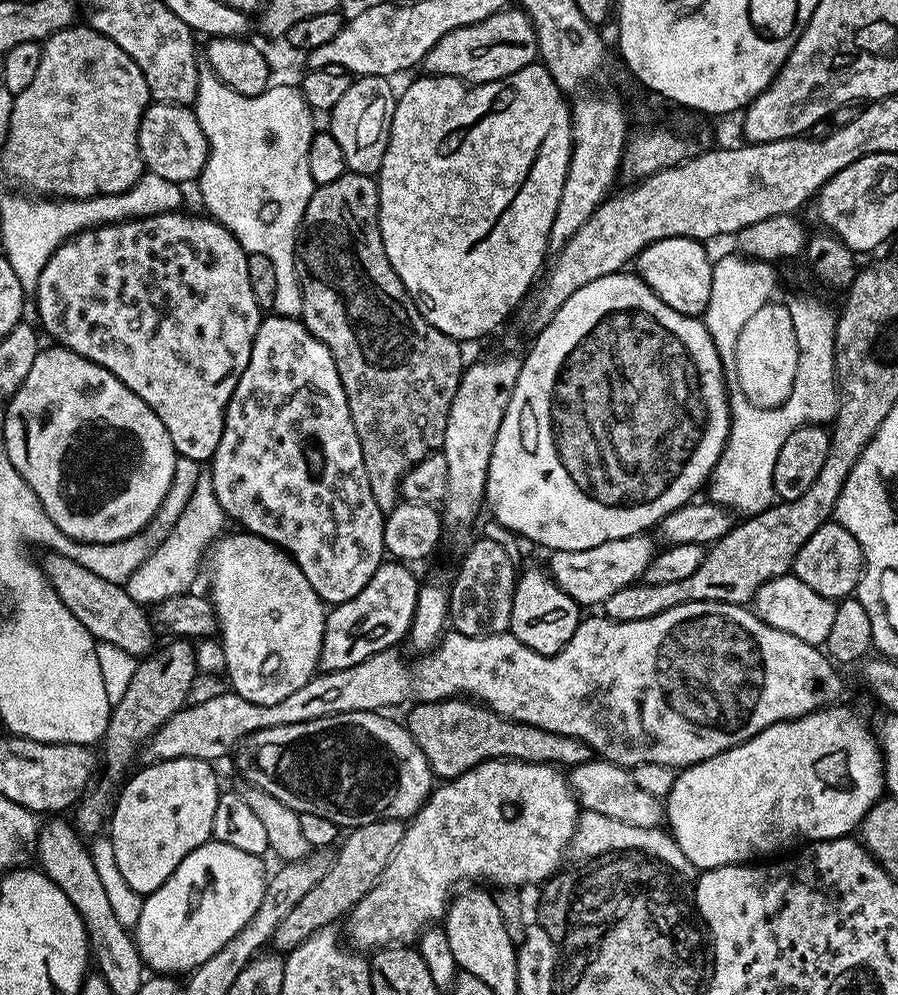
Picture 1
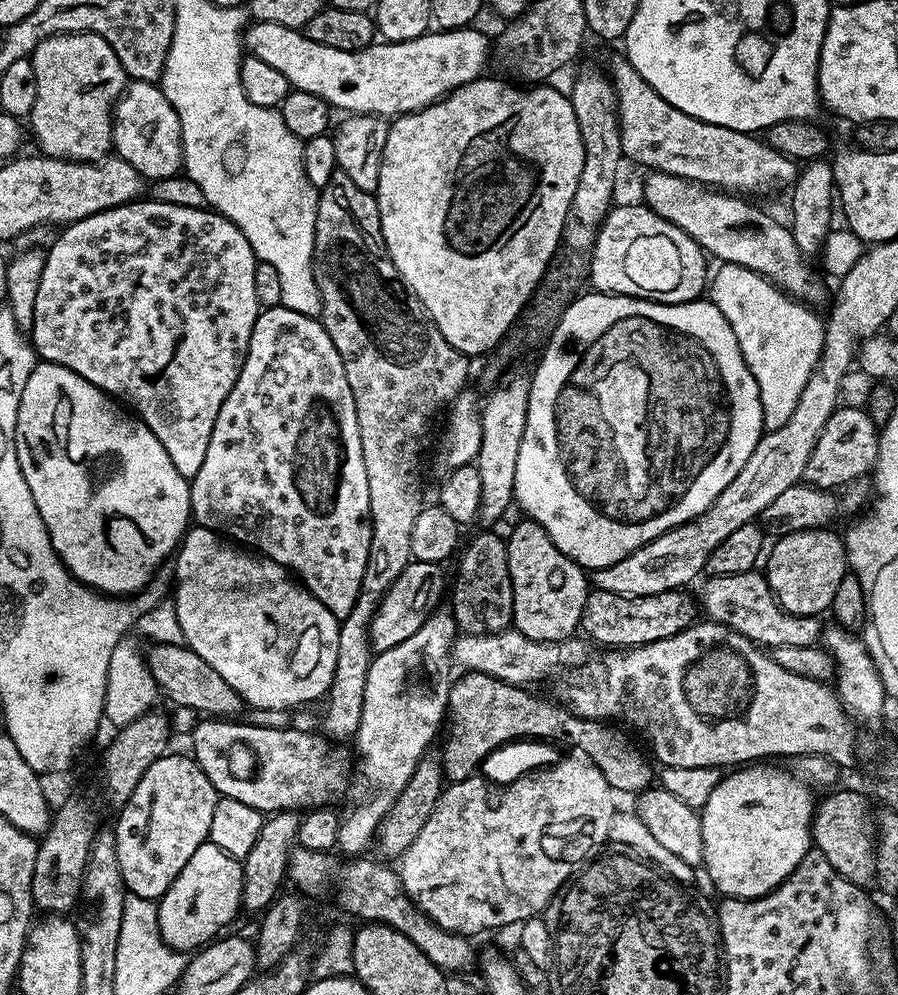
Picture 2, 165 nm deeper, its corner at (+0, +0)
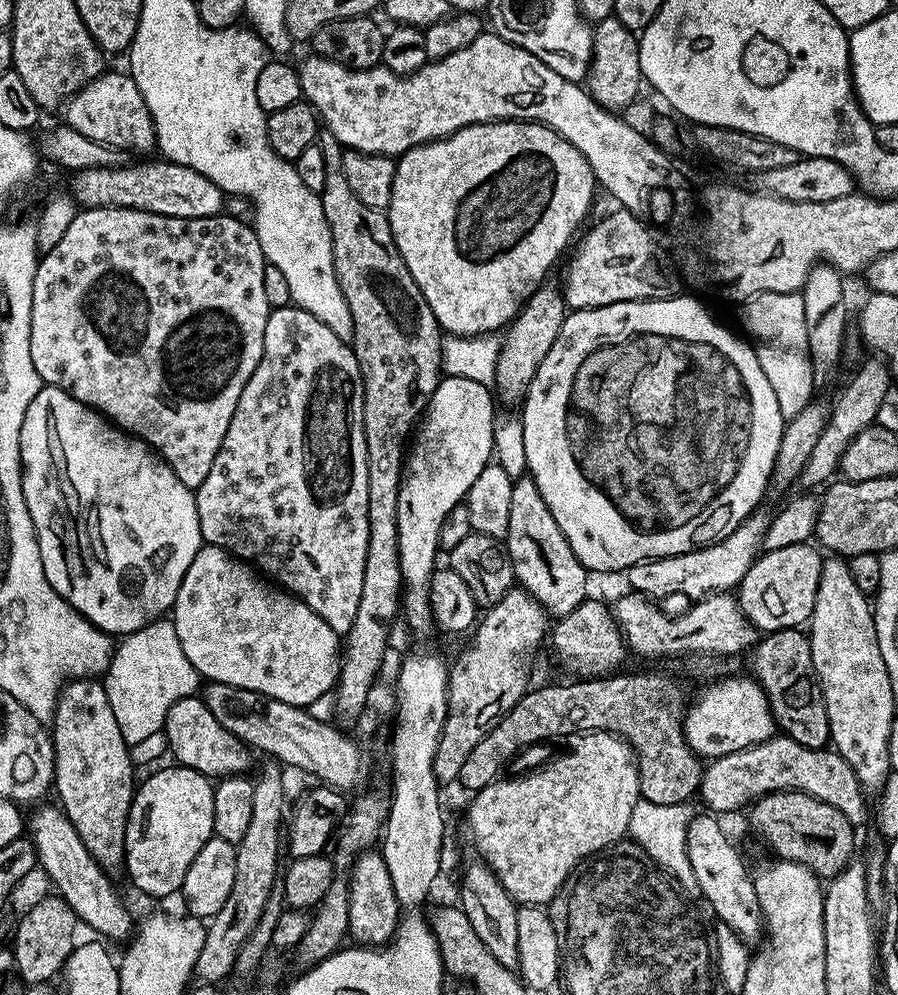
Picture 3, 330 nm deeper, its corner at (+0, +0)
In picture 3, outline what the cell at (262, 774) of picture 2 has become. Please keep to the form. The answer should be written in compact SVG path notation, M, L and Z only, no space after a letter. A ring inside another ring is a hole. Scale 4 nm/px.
M189 698L174 702L165 716L164 736L168 740L169 753L176 755L175 763L185 768L198 770L209 778L223 778L247 773L249 749L210 710L203 699Z

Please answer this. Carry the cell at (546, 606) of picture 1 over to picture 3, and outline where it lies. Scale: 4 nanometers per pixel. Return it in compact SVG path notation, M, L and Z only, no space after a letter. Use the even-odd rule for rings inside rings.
M525 474L512 482L510 490L510 526L506 537L508 557L516 575L515 583L529 592L549 617L559 618L570 614L589 595L588 569L578 562L566 534L554 522L542 490L538 490L531 476Z

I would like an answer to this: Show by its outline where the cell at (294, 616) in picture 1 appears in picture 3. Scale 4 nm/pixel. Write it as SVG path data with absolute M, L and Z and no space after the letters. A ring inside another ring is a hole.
M204 544L198 550L198 554L194 554L194 562L190 562L190 570L186 570L186 578L182 578L182 586L178 586L176 600L170 609L171 622L178 632L183 653L193 664L194 670L200 673L205 681L238 686L246 690L261 692L264 696L281 700L287 704L307 706L320 695L329 694L335 689L336 679L340 677L340 665L342 663L341 637L334 630L330 630L330 626L326 626L326 622L322 622L322 618L318 618L318 614L314 614L314 610L310 610L310 606L306 606L304 600L298 599L291 592L279 586L273 586L271 583L268 583L269 585L263 584L263 582L268 583L262 579L261 573L251 564L245 564L240 557L232 555L224 548L219 548L213 544Z

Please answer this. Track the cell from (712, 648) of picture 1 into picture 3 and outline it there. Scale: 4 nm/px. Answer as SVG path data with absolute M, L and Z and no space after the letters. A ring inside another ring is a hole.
M736 674L717 679L705 687L708 689L697 700L695 697L689 703L684 714L684 737L697 756L715 758L722 754L730 754L734 750L746 750L750 746L772 739L777 731L776 719L772 716L766 694L760 689L760 685L756 683L755 679L747 679L743 680L742 677L736 676Z

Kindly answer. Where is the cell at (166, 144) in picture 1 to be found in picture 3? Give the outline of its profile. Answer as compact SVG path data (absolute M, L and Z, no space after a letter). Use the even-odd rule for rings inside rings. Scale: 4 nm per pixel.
M108 70L91 80L68 101L62 115L70 127L78 130L78 134L86 134L86 138L99 144L123 148L128 154L156 148L156 124L152 121L152 111L146 106L146 98L142 98L142 90L138 90L127 71Z

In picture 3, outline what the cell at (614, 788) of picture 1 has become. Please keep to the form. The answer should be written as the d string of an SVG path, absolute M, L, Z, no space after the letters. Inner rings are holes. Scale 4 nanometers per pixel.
M712 814L703 815L693 815L686 834L686 854L700 887L699 895L708 899L709 906L716 911L717 921L728 924L747 945L755 945L755 940L762 936L762 917L753 873L748 873L739 850L716 821L719 819Z

